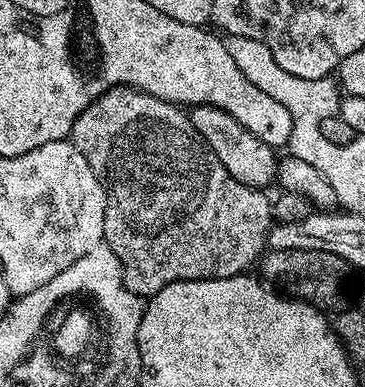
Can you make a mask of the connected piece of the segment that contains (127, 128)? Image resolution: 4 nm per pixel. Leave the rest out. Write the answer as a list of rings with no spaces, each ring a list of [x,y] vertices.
[[[109,88],[100,98],[96,98],[74,120],[74,125],[68,137],[70,143],[84,154],[88,166],[97,174],[104,187],[106,187],[106,209],[104,210],[104,242],[116,254],[122,271],[122,281],[132,294],[149,298],[164,290],[164,286],[172,286],[172,282],[185,280],[215,280],[216,278],[232,278],[241,276],[247,271],[250,263],[257,261],[263,255],[268,244],[268,233],[272,227],[270,215],[271,197],[260,188],[249,188],[244,182],[232,178],[228,170],[212,154],[212,150],[200,137],[198,131],[192,126],[189,115],[179,105],[169,104],[166,100],[156,98],[147,92],[138,92],[135,88]]]

